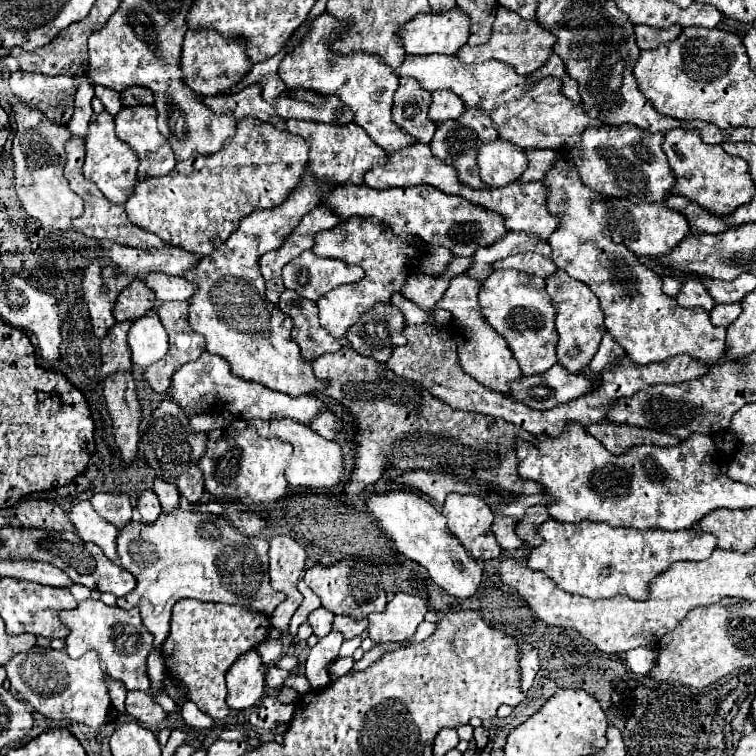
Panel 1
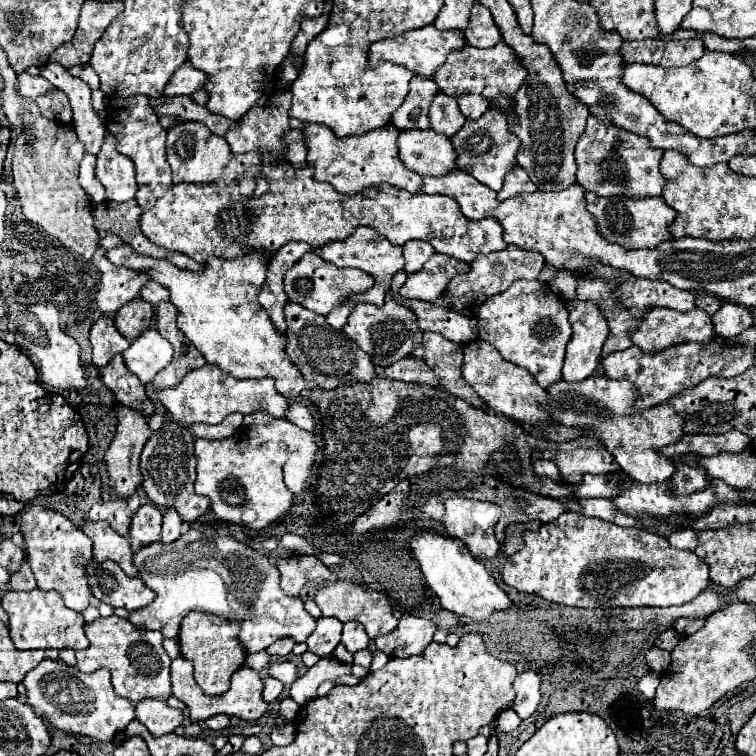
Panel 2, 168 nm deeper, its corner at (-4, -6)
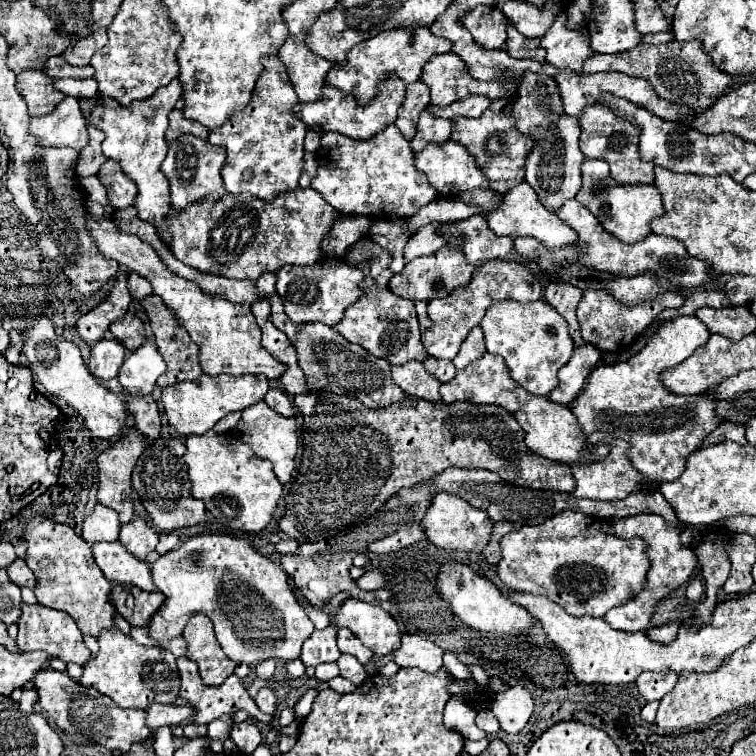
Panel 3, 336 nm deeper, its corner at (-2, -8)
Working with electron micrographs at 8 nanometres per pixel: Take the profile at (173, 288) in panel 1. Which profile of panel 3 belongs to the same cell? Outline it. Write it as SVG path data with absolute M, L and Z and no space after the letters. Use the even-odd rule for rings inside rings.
M127 271L127 289L129 289L131 297L137 301L151 295L151 283L133 271Z

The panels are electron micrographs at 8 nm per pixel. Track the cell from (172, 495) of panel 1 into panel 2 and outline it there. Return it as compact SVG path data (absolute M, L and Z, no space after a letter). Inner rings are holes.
M165 509L161 541L163 541L163 543L171 543L171 541L179 539L179 535L181 535L181 519L179 519L177 511L175 511L175 509Z

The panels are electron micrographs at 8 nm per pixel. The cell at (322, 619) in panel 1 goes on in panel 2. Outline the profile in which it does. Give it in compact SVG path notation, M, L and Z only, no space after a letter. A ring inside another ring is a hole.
M319 617L315 631L305 641L308 651L317 651L319 657L331 655L341 639L343 623L335 617Z

